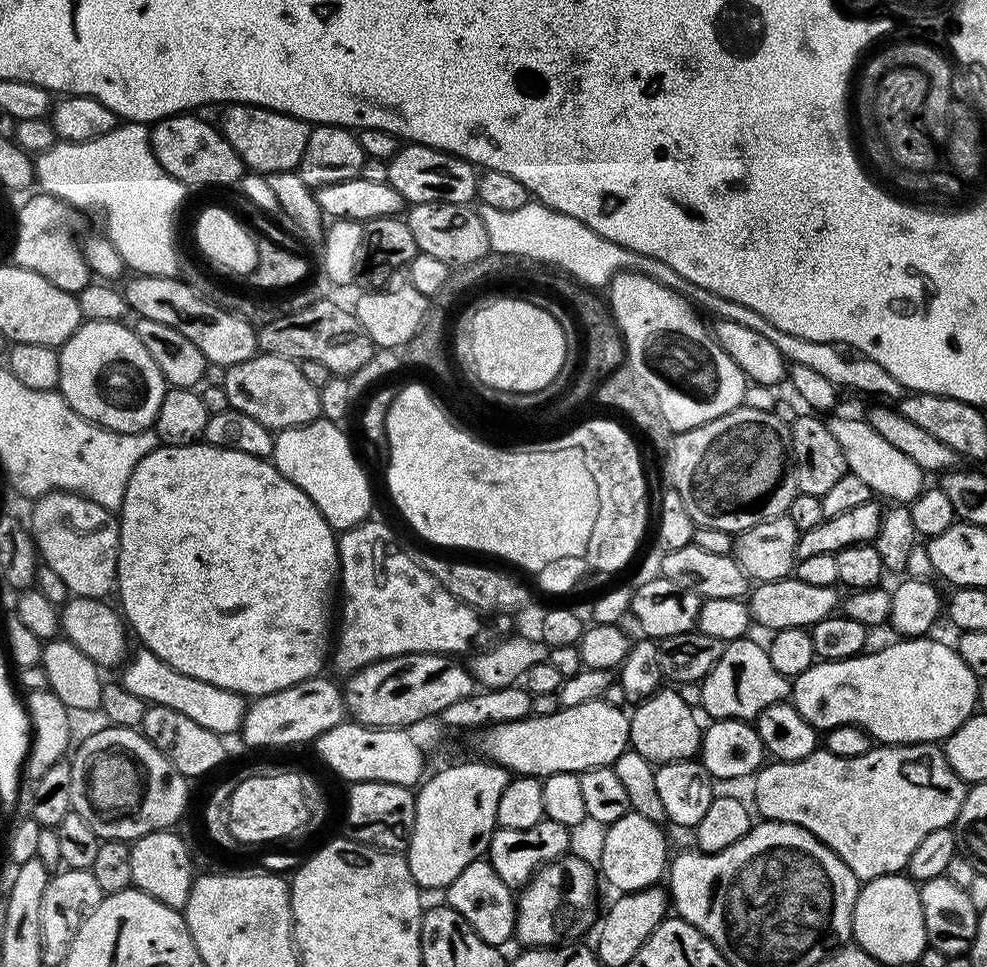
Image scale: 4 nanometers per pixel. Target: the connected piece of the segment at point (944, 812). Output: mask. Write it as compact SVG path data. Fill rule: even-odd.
M936 742L873 746L866 754L854 758L817 750L801 761L765 763L755 773L755 780L755 811L760 811L764 820L802 826L802 830L830 846L861 882L903 873L910 854L914 854L926 834L955 825L966 795L966 781L954 774L943 747Z

